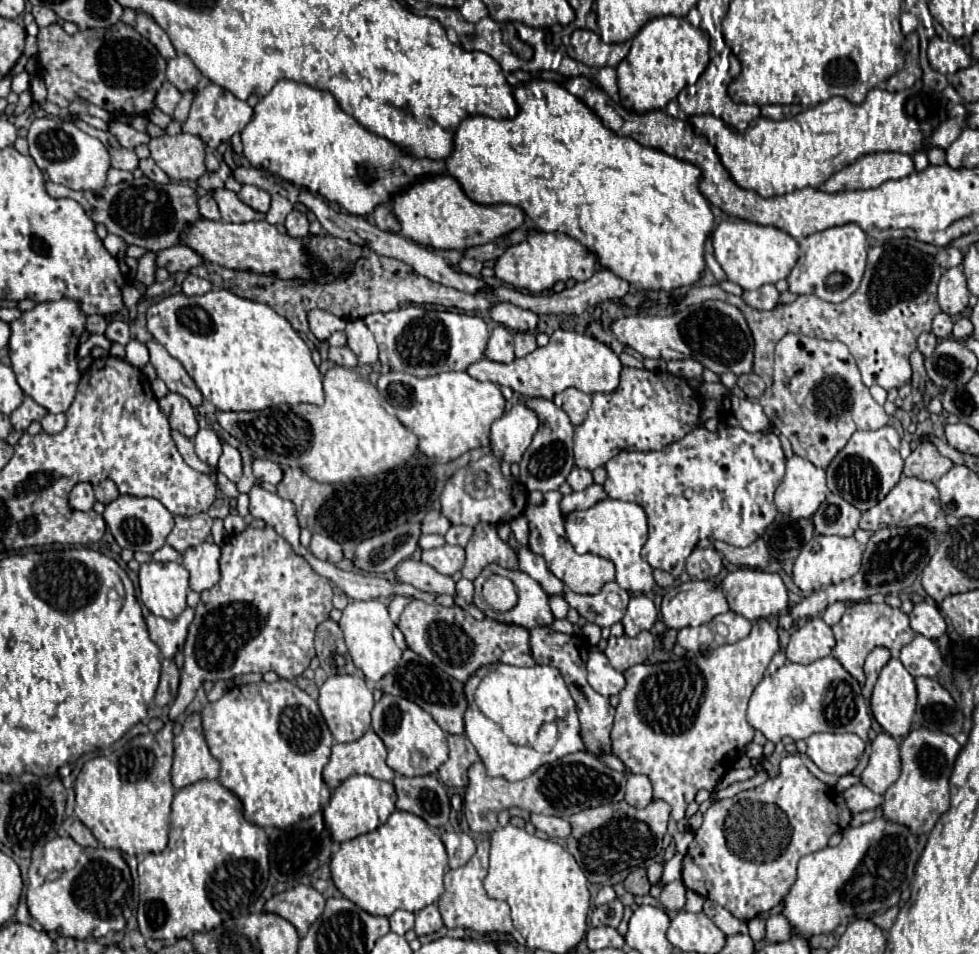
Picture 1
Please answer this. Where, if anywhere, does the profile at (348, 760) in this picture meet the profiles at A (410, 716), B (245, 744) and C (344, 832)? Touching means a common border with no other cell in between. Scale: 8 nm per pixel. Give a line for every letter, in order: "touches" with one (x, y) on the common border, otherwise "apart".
A: touches (386, 750)
B: touches (324, 767)
C: touches (364, 774)

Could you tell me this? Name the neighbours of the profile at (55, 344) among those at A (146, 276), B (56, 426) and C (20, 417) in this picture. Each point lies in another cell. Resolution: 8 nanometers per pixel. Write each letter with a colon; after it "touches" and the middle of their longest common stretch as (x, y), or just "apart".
A: apart
B: touches (56, 414)
C: touches (37, 403)

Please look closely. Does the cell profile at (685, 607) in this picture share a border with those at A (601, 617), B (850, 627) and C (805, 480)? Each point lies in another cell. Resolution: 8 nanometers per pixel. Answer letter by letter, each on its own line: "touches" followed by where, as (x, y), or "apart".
A: apart
B: apart
C: apart

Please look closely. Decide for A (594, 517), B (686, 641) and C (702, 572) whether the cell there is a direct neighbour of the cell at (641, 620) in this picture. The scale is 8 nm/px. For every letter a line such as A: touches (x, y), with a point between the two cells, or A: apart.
A: touches (641, 593)
B: apart
C: apart

